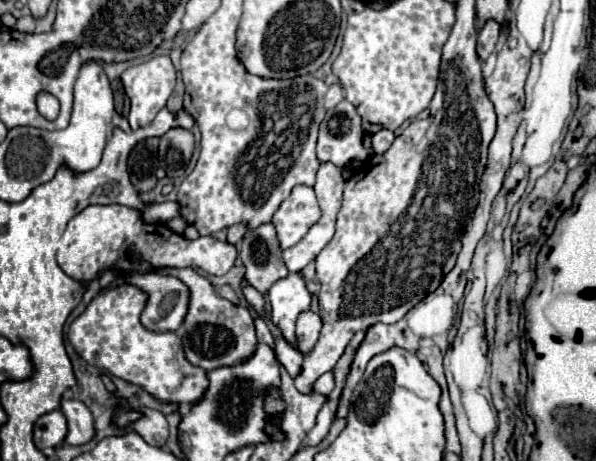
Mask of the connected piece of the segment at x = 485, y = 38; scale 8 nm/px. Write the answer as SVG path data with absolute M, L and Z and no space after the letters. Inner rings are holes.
M488 20L488 22L484 24L484 28L480 30L476 50L478 50L478 56L480 56L482 60L486 60L486 58L498 48L500 30L502 30L502 26L500 26L496 20Z

